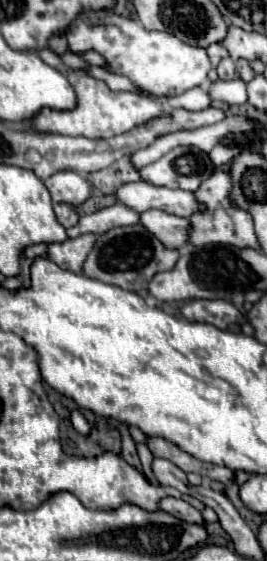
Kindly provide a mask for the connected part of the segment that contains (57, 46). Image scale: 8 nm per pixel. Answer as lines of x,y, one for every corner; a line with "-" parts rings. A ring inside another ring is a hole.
55,34
51,40
49,40
49,50
55,52
57,56
63,56
65,50
67,50
67,40
63,34

